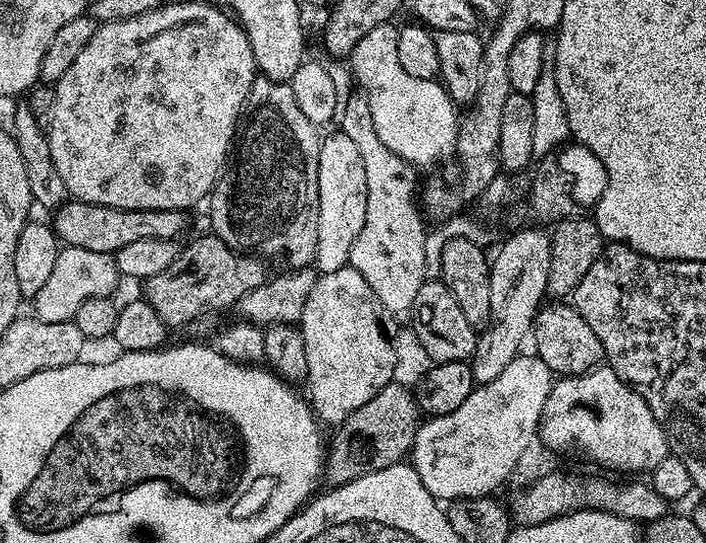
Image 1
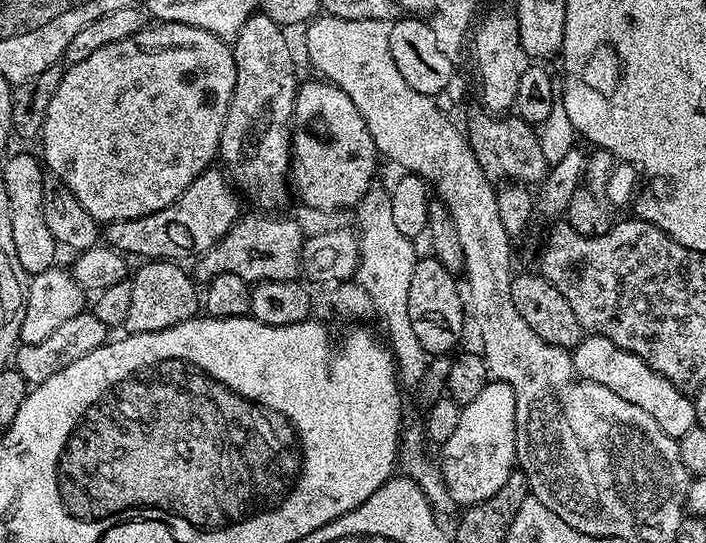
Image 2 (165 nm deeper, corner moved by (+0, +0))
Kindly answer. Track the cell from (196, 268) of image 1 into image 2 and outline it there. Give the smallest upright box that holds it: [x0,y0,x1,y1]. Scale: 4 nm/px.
[195,214,306,286]

